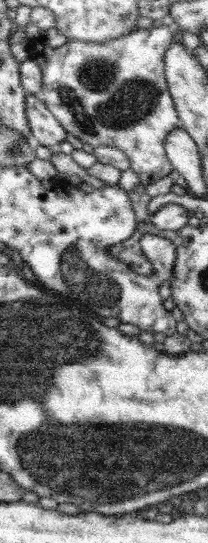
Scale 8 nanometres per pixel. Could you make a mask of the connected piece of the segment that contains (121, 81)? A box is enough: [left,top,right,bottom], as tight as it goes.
[28,26,181,187]

